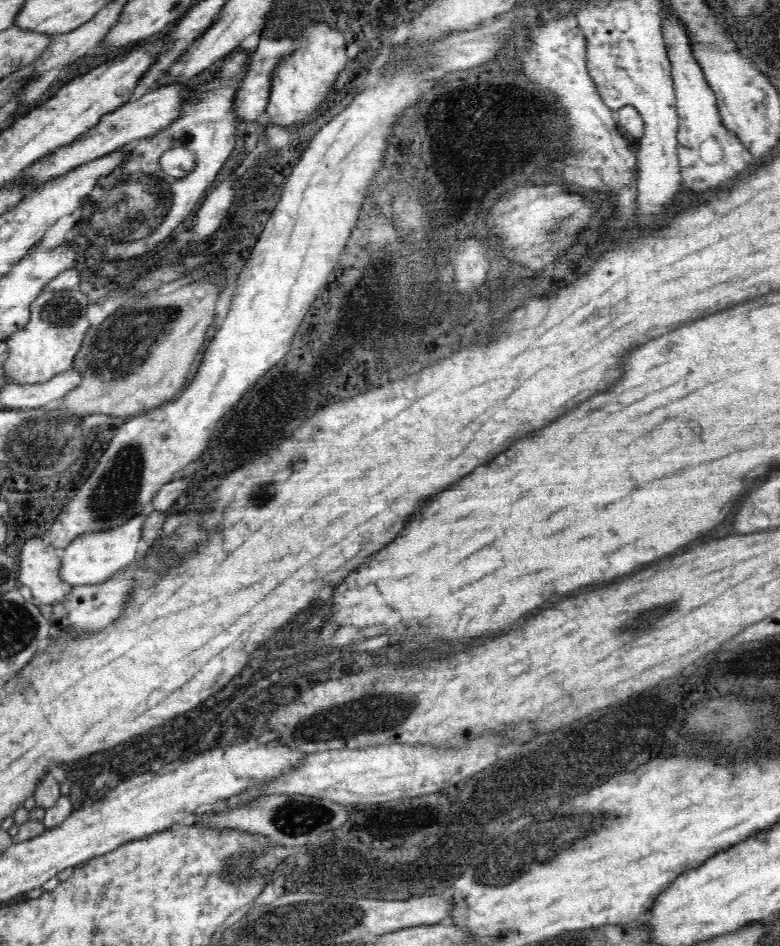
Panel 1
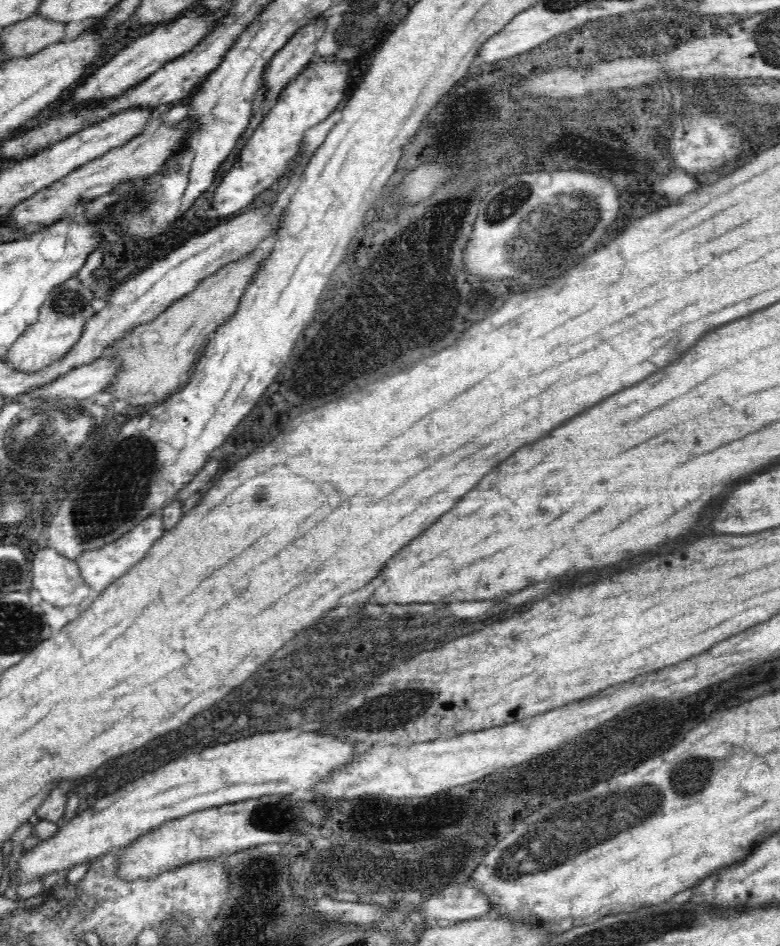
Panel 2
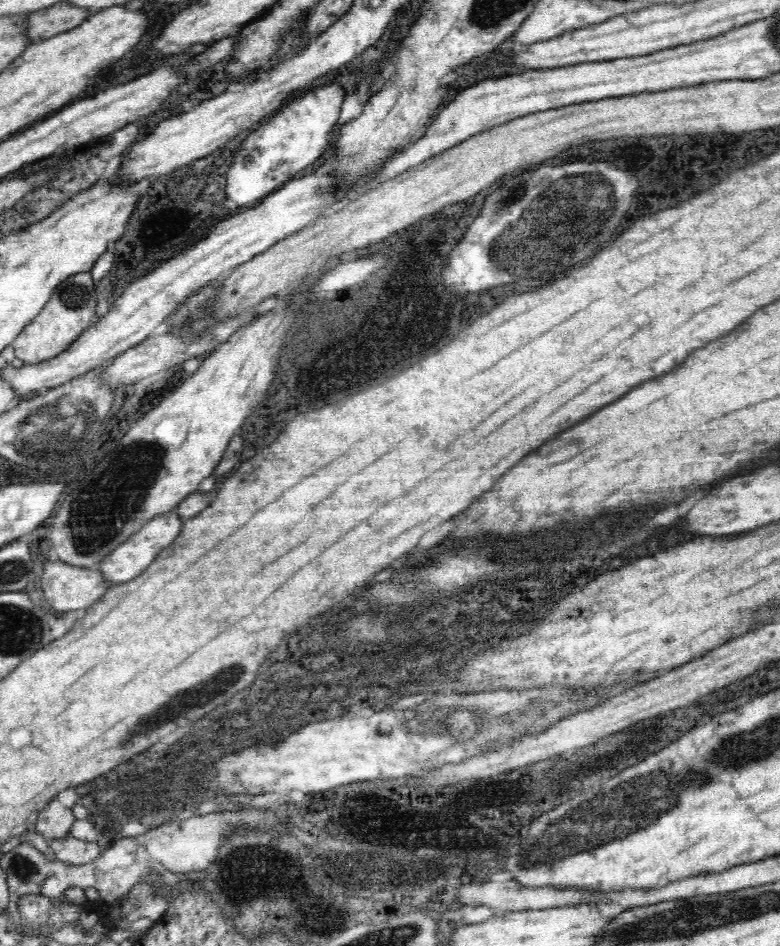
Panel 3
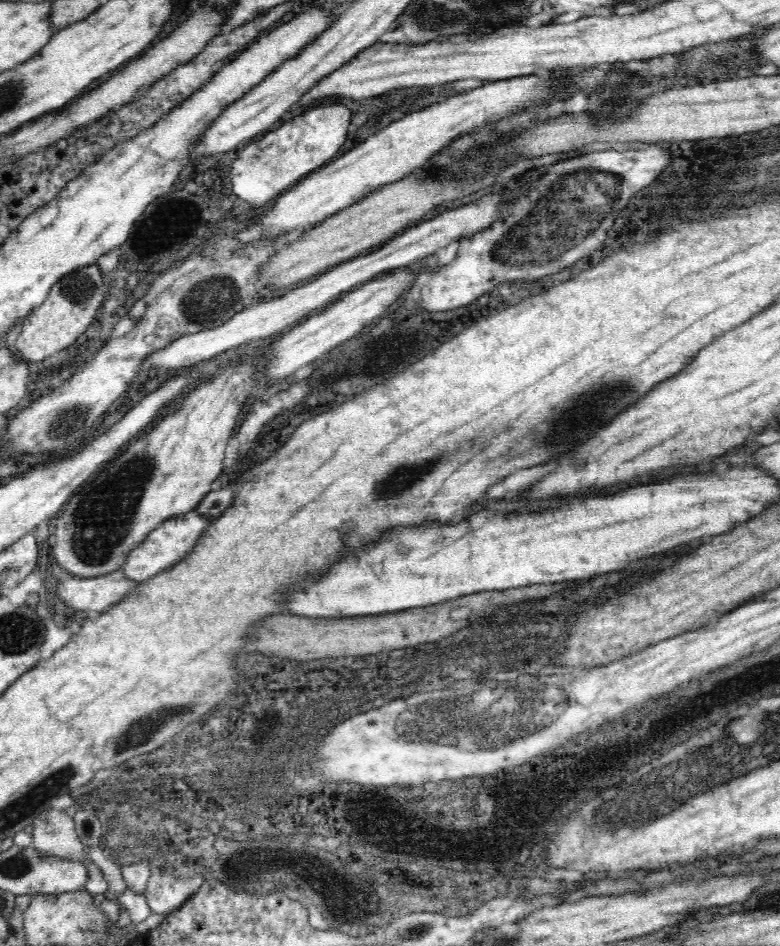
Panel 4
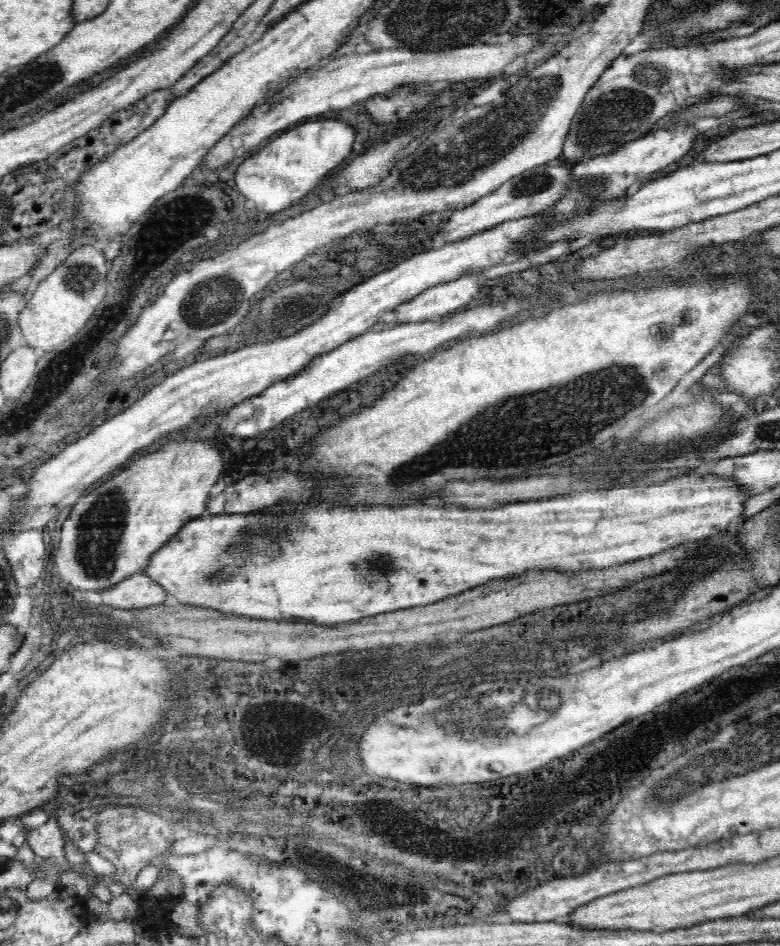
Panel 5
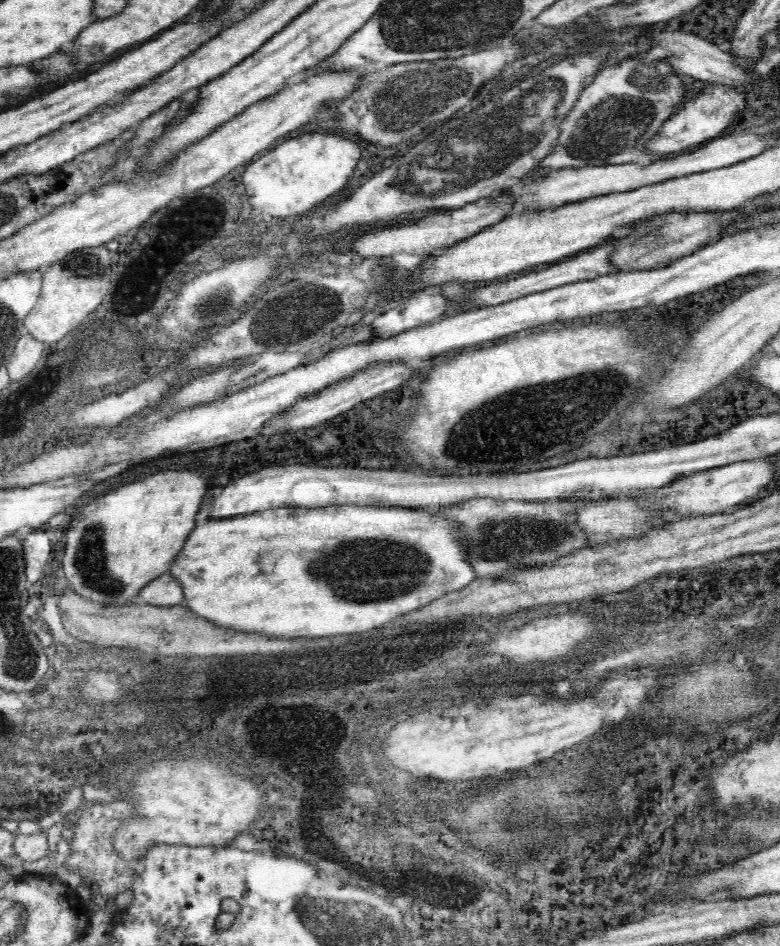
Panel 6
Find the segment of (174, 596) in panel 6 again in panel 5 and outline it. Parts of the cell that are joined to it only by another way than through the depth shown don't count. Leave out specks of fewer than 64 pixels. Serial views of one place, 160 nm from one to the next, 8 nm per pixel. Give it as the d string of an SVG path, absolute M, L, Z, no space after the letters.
M143 572L96 592L92 598L109 608L131 610L162 604L167 592Z

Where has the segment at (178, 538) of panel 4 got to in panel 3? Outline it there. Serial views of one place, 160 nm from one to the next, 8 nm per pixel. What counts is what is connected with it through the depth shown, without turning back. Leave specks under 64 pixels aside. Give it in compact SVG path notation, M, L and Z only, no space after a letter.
M175 510L156 515L152 518L152 521L148 521L148 524L144 524L142 528L139 528L134 536L128 538L127 542L120 544L100 562L98 570L102 573L102 577L108 583L114 585L137 578L143 570L146 570L154 562L158 553L175 540L182 526L184 526L184 522Z

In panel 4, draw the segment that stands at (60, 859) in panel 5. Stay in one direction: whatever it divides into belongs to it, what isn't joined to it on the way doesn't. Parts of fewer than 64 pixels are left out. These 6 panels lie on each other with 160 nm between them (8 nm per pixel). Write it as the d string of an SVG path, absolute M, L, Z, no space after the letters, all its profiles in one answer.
M45 808L32 825L32 846L40 853L73 861L84 857L91 860L78 837L74 819L67 812Z

